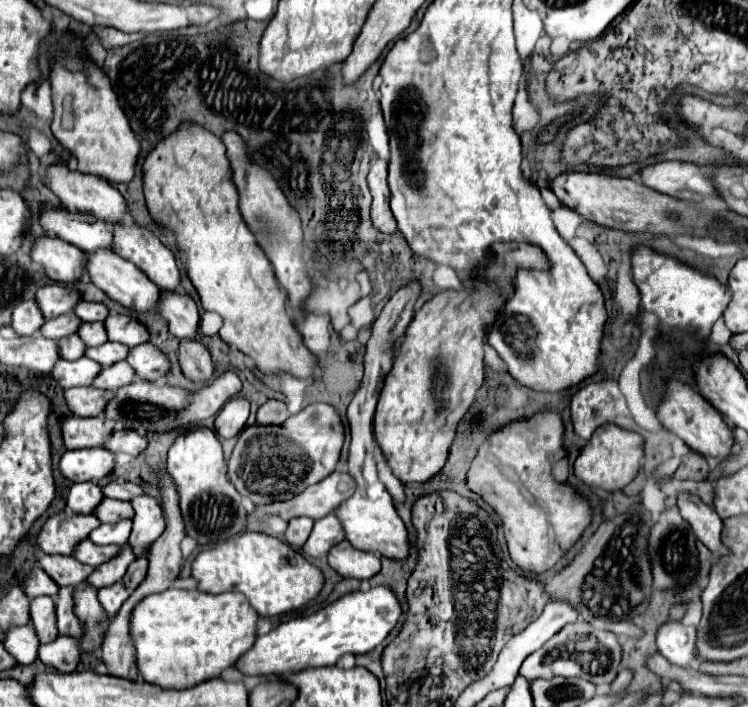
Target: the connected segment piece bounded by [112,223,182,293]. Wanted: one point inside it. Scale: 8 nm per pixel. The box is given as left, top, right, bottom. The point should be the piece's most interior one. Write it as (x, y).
(142, 247)

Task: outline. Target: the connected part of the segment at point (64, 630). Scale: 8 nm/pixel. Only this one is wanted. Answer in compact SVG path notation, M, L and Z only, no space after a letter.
M62 587L58 591L58 601L56 601L56 621L58 621L58 631L60 635L72 635L78 637L82 633L82 625L76 619L72 611L72 587Z

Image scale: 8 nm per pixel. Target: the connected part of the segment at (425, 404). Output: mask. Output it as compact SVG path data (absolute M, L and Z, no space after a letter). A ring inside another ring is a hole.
M496 245L492 251L496 253L496 261L494 265L490 265L490 269L484 271L484 281L476 281L470 289L464 291L442 291L430 301L426 301L420 311L416 311L412 323L408 325L396 349L394 365L388 377L384 379L384 387L374 417L374 437L384 455L388 457L392 473L402 483L424 483L444 467L456 427L464 417L464 413L474 403L476 393L484 383L484 359L482 359L484 357L482 343L486 339L484 331L494 321L504 297L508 297L516 269L518 267L548 269L546 255L536 245ZM438 373L444 373L446 377L446 389L442 391L442 397L446 399L448 407L440 407L440 397L434 389Z

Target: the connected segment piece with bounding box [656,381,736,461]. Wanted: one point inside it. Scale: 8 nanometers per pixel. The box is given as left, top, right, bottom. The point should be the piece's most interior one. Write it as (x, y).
(687, 414)

